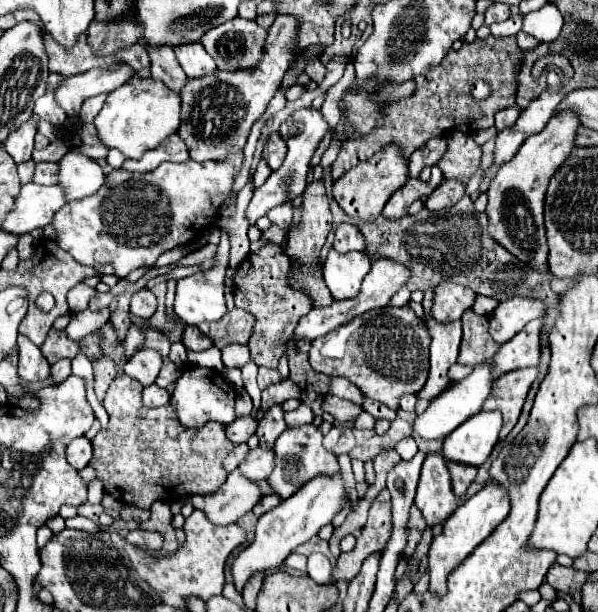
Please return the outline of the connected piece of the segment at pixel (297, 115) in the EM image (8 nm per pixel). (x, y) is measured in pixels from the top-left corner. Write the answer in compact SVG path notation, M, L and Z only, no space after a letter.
M299 109L295 111L287 121L281 123L279 127L279 135L285 139L289 151L287 151L287 157L283 161L283 165L271 173L271 177L263 183L263 187L255 189L253 193L253 199L245 211L247 219L249 219L249 225L255 225L255 221L263 215L267 215L269 209L277 207L277 205L283 205L287 201L295 201L305 185L307 185L307 171L309 171L309 161L311 161L311 155L315 153L317 149L317 143L323 139L323 135L329 131L329 125L327 121L321 117L319 111L311 111L311 109Z

